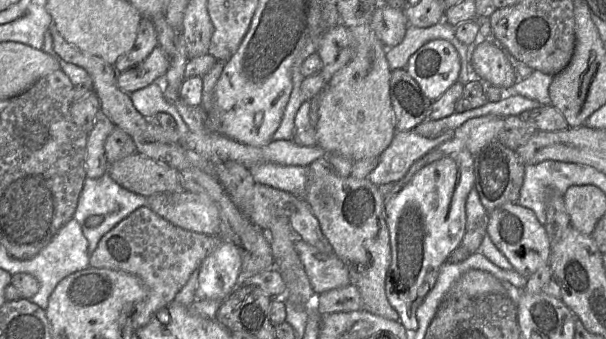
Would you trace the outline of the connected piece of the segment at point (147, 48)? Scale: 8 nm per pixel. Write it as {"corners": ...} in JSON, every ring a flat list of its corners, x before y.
{"corners":[[142,16,133,47,114,64,117,73,123,72,144,60,158,45,157,32,152,19]]}

